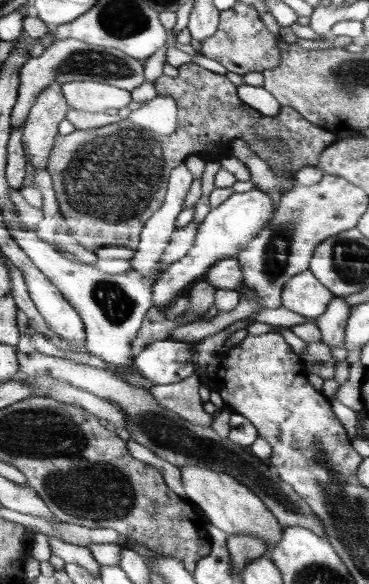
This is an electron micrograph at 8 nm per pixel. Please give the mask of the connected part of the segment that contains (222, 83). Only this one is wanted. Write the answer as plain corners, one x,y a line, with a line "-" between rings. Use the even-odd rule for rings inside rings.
193,62
180,65
177,71
175,77
163,74
154,81
158,95
171,96
178,104
179,123
173,133
158,134
122,120
104,127
78,129
56,138
46,170
51,174
61,215
65,217
75,241
85,249
95,251
103,246
124,245
136,250
143,225
164,202
171,170
183,164
188,156
227,155
231,142
245,140
250,150
260,157
263,166
271,165
271,168
295,175
305,165
319,166
323,151
337,141
335,131
317,127
304,119
296,108
283,105
277,116
262,115
240,98
238,87
225,74
214,73
-
271,138
276,139
276,145
270,143
-
275,149
285,150
275,153

